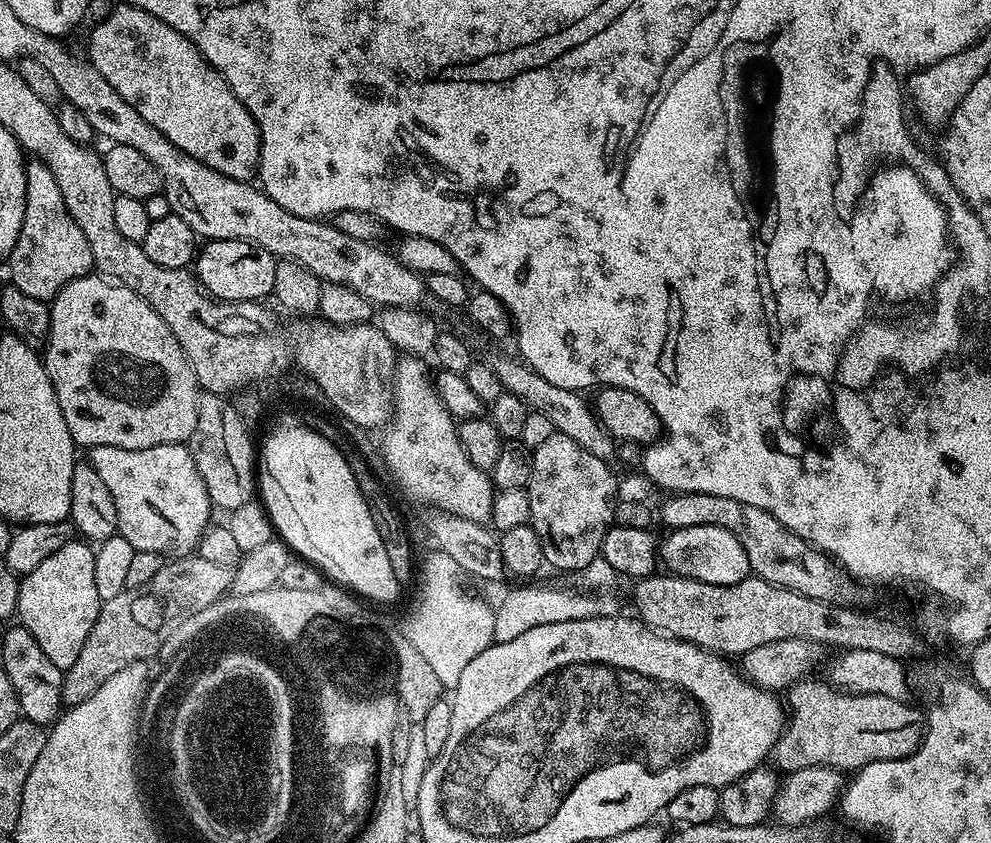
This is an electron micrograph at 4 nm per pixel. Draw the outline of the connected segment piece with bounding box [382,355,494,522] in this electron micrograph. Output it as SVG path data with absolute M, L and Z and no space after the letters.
M405 355L397 359L395 369L390 376L392 390L392 418L383 429L384 460L396 480L412 496L433 504L436 510L450 516L461 516L466 520L488 522L492 519L492 497L494 485L491 475L485 469L474 466L460 441L460 429L457 421L448 412L442 402L433 377L428 376L428 368L419 355Z

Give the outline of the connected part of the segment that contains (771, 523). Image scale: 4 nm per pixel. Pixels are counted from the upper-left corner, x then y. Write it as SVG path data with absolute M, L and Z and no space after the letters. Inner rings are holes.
M686 492L674 494L658 508L658 516L664 519L668 530L690 526L720 526L734 534L749 558L751 575L770 582L779 588L789 588L815 600L831 601L840 588L841 569L827 552L794 534L778 518L758 506L746 506L746 502L734 502L734 498L722 498L718 494Z

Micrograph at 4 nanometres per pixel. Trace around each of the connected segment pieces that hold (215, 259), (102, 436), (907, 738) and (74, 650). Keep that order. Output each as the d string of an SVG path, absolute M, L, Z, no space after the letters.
M209 240L199 249L194 261L194 272L208 294L219 300L263 301L263 296L274 293L274 270L277 257L251 244L248 240Z
M100 274L79 276L78 279L71 280L56 295L56 299L51 301L50 311L52 317L46 337L48 349L43 349L42 367L48 372L48 383L54 386L56 407L62 410L64 424L70 426L70 434L77 445L85 444L85 449L88 450L98 446L118 446L122 450L150 450L150 446L187 445L191 441L198 426L201 389L198 387L192 367L188 365L188 359L184 357L184 352L180 349L178 338L174 338L170 326L166 326L166 322L162 322L160 315L137 292L130 290L125 284L115 283Z
M812 679L797 680L786 692L786 723L770 753L771 763L781 773L808 766L859 770L884 760L905 760L919 748L922 716L905 701L869 692L846 692Z
M73 538L66 546L54 550L42 566L23 577L18 605L19 623L34 634L46 658L65 670L78 662L102 607L98 586L94 584L96 553L91 543L79 544L78 540Z

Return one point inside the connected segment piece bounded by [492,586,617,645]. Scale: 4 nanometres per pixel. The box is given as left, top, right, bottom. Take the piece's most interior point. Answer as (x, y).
(522, 610)

